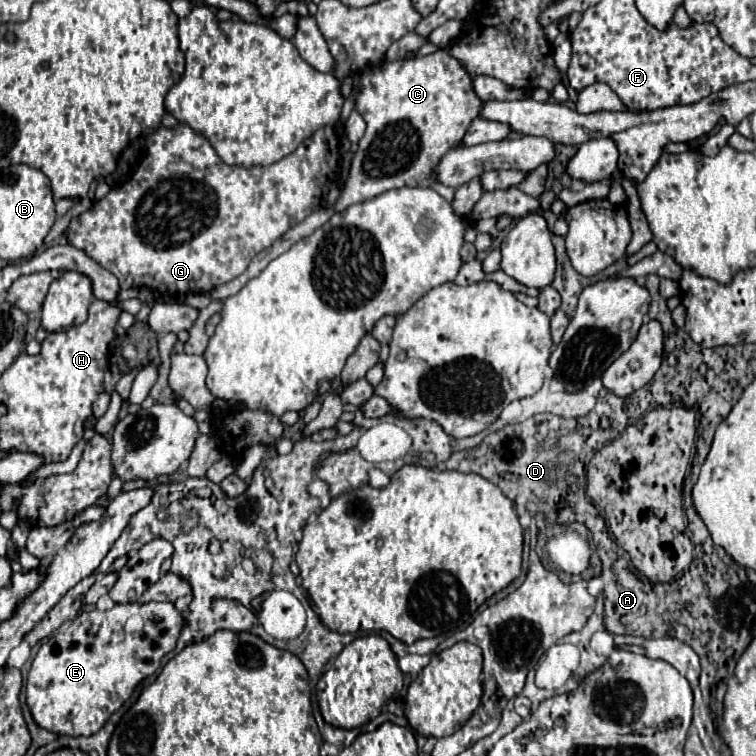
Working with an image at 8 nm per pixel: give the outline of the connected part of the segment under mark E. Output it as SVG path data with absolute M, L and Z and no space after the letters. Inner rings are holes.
M171 602L115 604L111 610L85 610L67 630L45 640L27 678L27 706L33 720L67 736L91 736L131 698L135 686L157 672L161 658L175 648L183 628L181 612Z

